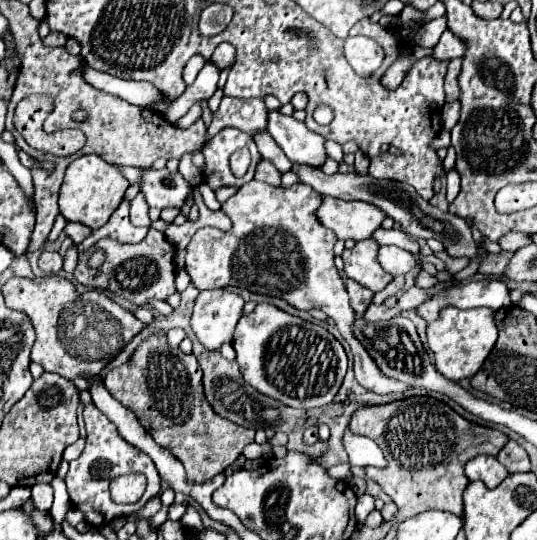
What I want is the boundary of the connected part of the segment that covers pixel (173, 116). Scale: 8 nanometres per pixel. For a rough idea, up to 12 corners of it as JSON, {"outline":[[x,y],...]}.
{"outline":[[210,61],[168,109],[176,123],[198,101],[208,101],[220,71]]}

